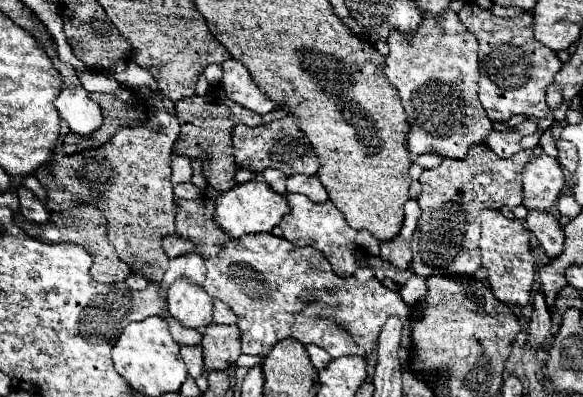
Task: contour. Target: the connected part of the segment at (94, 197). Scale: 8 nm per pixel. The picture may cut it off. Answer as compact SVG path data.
M150 93L150 115L154 115L156 125L136 125L136 127L124 127L116 131L116 135L98 149L88 149L76 155L64 155L54 163L48 163L46 167L40 167L34 175L48 191L46 205L52 211L68 209L76 203L94 205L102 211L102 215L108 221L108 239L116 247L118 257L128 263L130 269L142 271L148 279L160 279L164 271L168 269L168 257L162 249L162 237L166 233L174 233L174 217L176 217L176 195L174 187L170 183L170 163L172 163L172 145L178 139L180 125L174 115L174 103L166 99L162 93Z

